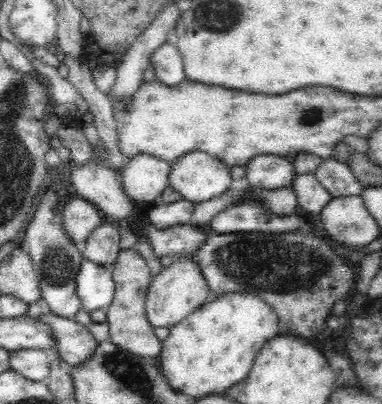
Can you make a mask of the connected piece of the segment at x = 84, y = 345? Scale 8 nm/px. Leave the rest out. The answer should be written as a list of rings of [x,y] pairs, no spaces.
[[[54,313],[42,314],[38,320],[48,324],[56,337],[56,352],[69,370],[90,360],[98,342],[86,326],[75,322],[74,318],[62,318]]]

